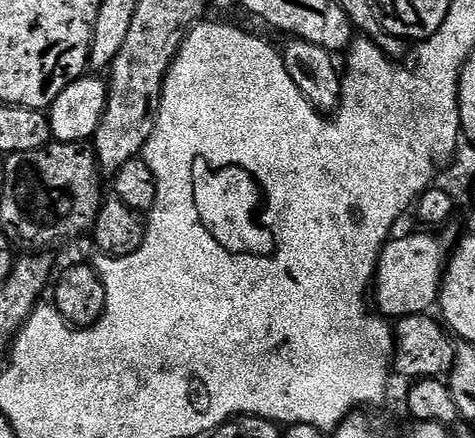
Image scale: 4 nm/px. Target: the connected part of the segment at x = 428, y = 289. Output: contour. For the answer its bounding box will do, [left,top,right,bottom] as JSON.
[373,232,445,320]

